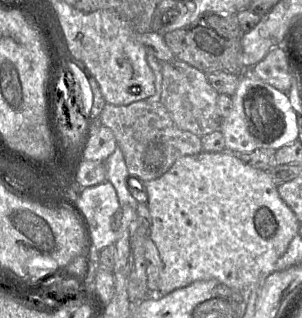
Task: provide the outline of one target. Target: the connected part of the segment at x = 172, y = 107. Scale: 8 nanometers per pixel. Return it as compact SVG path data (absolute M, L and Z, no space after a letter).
M180 60L162 61L161 70L160 102L168 110L174 124L179 129L189 131L198 137L218 130L222 122L217 106L219 93L210 85L207 75Z

